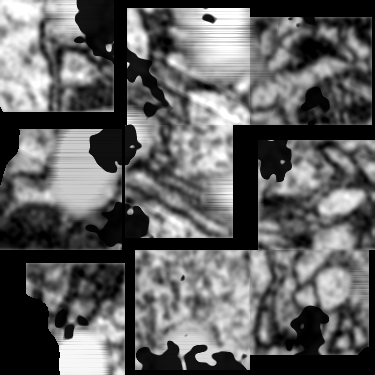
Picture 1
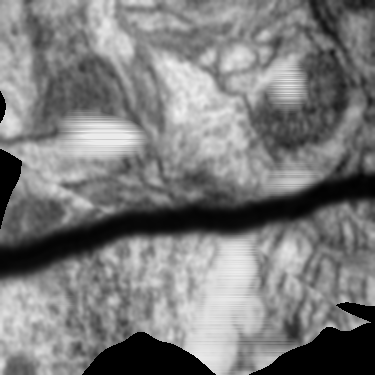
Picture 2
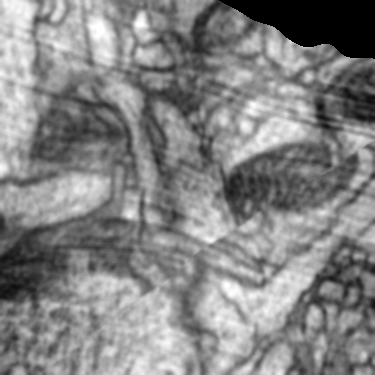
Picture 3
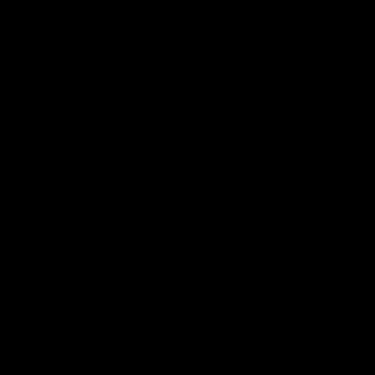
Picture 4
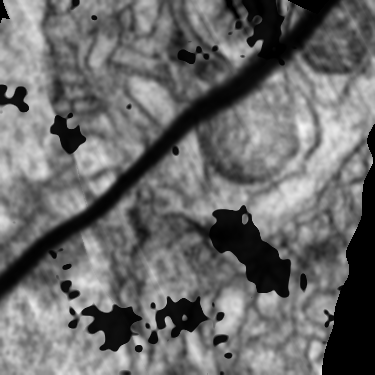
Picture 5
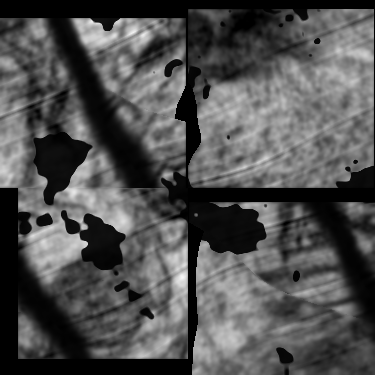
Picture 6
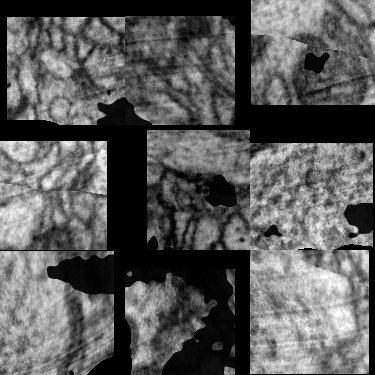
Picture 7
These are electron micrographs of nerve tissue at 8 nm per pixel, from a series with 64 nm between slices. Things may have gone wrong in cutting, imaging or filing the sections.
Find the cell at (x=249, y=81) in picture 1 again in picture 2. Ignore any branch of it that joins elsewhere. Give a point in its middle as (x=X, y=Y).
(x=208, y=58)

